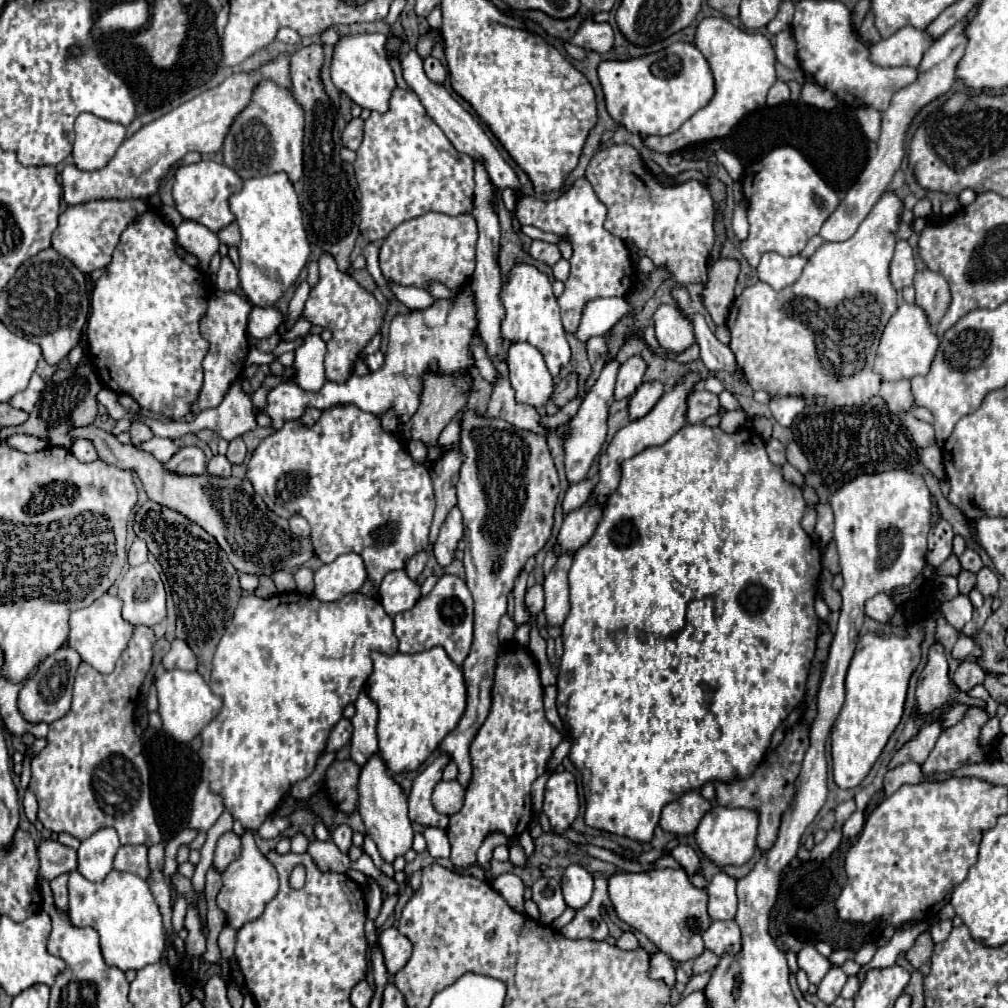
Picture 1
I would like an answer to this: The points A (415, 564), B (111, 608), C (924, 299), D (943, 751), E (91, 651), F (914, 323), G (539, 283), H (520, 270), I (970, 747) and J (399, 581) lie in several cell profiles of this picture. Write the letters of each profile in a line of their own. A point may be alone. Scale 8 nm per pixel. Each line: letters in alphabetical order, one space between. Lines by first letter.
A
B E
C
D I
F
G H
J

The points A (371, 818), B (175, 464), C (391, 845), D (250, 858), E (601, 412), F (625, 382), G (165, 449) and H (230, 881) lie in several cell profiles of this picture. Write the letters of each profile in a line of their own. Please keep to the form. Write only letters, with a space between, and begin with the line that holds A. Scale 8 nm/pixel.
A C
B
D H
E
F
G

